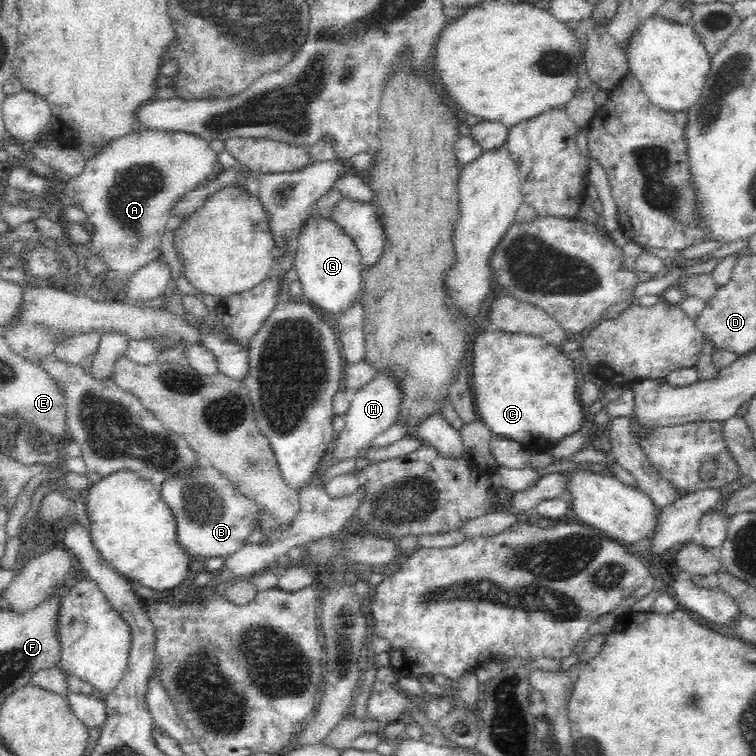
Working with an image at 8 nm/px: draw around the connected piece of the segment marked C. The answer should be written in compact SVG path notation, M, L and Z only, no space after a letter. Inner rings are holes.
M500 330L484 332L473 344L472 363L472 392L478 406L478 414L493 434L507 436L530 449L542 451L576 432L581 432L585 423L591 421L591 411L579 400L575 364L572 359L566 357L561 347L550 346L538 336L512 334Z

